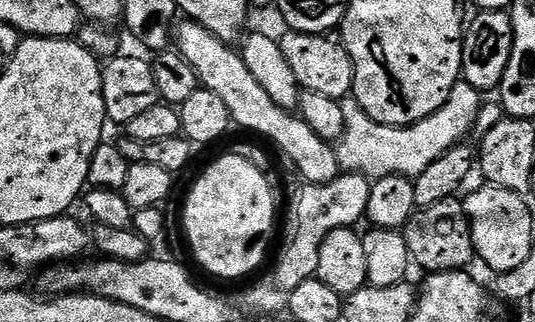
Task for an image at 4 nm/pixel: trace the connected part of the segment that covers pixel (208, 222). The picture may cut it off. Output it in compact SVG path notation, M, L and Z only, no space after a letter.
M231 154L212 161L191 186L182 224L195 258L212 275L238 280L261 266L274 236L274 215L278 212L270 179L267 173L256 170L252 162Z

